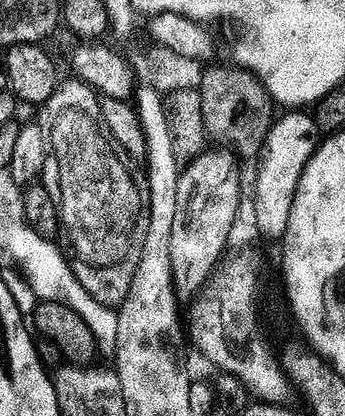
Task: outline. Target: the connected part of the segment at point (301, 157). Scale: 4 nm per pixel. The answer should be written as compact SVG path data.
M301 110L287 112L282 119L281 117L274 121L272 129L266 138L266 148L263 152L263 157L260 159L261 166L257 176L257 186L255 188L255 222L260 234L269 239L282 241L286 232L289 230L291 208L294 204L294 196L297 195L298 184L301 182L301 176L306 165L315 155L317 147L321 142L321 133L317 128L317 121L312 115L305 115Z

